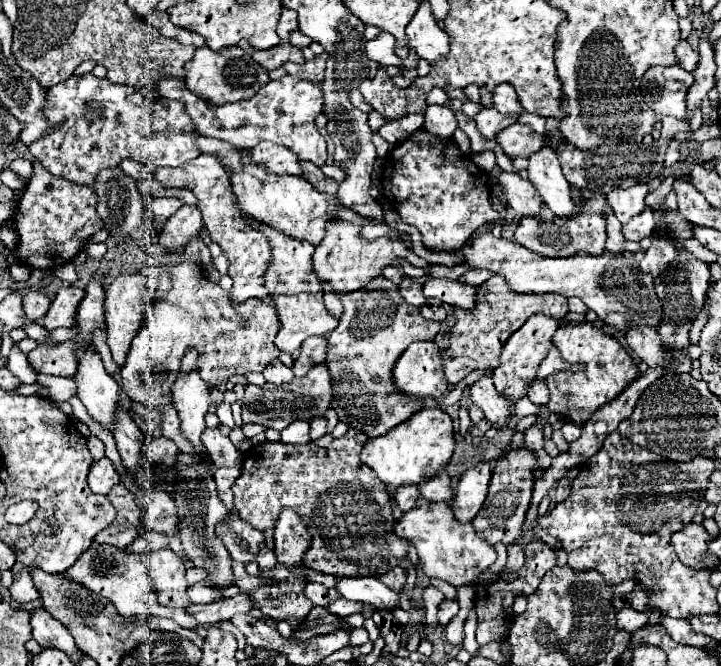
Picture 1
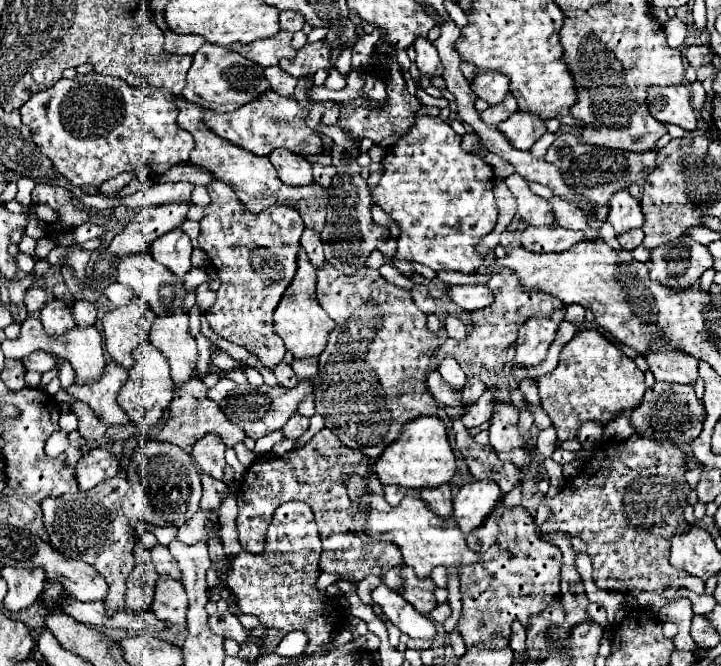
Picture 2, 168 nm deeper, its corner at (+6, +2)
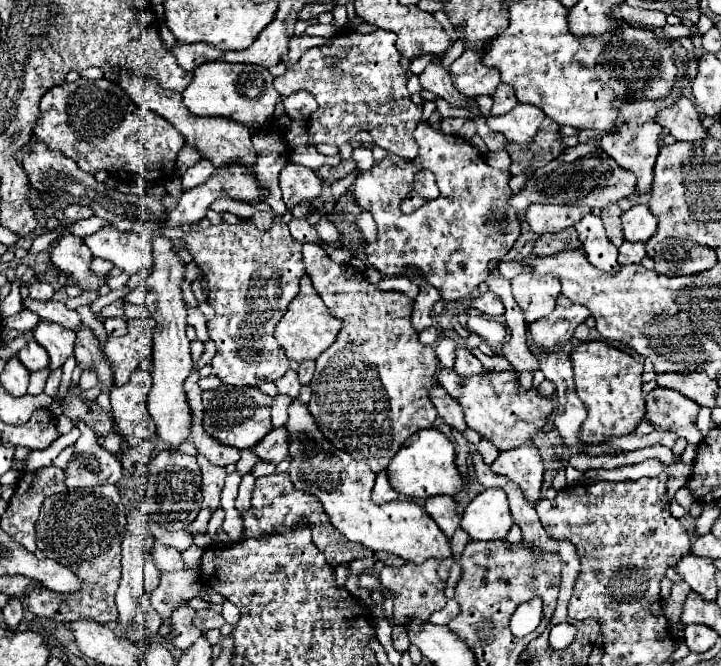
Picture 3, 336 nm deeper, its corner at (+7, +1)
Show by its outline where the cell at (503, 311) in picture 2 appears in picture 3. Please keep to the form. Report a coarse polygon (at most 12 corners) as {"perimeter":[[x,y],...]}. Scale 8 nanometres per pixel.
{"perimeter":[[553,275],[511,279],[525,323],[555,309],[561,291]]}

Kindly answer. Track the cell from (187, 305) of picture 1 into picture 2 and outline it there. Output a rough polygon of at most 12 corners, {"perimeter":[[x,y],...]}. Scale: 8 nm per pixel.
{"perimeter":[[154,344],[134,350],[118,404],[144,436],[172,400]]}

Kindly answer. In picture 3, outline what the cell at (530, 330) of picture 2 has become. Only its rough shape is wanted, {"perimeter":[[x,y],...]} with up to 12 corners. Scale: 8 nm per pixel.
{"perimeter":[[559,295],[547,317],[529,325],[541,351],[557,351],[571,341],[587,317],[583,305]]}

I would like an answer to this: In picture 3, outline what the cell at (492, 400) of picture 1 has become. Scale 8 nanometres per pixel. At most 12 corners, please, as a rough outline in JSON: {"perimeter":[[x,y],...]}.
{"perimeter":[[535,443],[499,453],[491,469],[541,499],[545,465]]}

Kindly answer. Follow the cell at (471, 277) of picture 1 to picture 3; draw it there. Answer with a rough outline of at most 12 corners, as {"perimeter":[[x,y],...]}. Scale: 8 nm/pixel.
{"perimeter":[[519,261],[500,262],[499,274],[511,280],[524,271]]}

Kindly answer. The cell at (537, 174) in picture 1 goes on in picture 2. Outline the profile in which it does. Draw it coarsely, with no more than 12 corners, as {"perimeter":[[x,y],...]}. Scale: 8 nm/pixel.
{"perimeter":[[558,196],[550,200],[558,226],[582,230],[586,240],[596,242],[586,214]]}

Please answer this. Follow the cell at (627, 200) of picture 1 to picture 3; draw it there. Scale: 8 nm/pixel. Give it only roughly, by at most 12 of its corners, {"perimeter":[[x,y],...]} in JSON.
{"perimeter":[[647,205],[621,215],[627,241],[647,241],[657,217]]}

